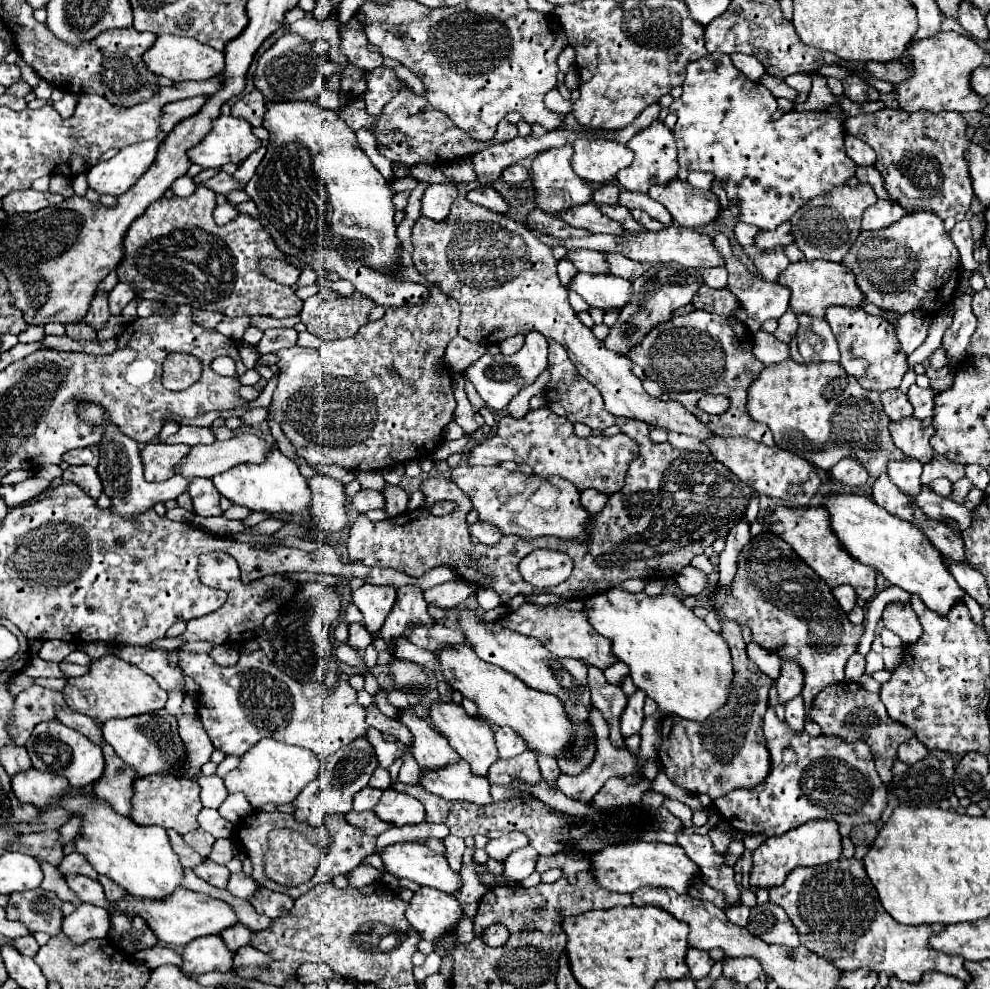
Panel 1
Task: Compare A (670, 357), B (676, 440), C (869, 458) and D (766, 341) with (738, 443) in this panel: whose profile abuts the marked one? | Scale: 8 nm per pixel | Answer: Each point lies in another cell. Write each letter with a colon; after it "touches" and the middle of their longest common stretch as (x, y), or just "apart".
A: touches (746, 437)
B: touches (705, 446)
C: touches (794, 454)
D: apart

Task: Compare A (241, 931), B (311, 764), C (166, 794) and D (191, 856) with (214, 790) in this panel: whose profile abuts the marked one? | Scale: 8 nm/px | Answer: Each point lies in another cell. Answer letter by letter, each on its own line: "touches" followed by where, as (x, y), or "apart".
A: apart
B: touches (225, 786)
C: touches (200, 792)
D: apart

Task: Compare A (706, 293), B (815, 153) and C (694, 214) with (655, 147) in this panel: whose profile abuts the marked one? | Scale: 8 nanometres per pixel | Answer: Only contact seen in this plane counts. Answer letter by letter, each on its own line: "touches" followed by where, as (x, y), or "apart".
A: apart
B: touches (675, 142)
C: touches (662, 184)

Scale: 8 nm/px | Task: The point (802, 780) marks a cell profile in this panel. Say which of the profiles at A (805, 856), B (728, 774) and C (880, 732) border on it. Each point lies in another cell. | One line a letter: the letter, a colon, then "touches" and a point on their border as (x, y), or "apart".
A: touches (810, 820)
B: touches (769, 760)
C: touches (869, 748)

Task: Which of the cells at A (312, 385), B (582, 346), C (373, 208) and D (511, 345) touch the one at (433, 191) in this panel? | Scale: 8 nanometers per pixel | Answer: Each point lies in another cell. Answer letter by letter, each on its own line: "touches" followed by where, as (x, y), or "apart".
A: touches (421, 199)
B: touches (443, 219)
C: apart
D: apart

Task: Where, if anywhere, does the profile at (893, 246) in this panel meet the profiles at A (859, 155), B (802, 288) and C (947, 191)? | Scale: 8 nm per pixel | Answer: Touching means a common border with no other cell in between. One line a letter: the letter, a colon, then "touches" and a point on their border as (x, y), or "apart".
A: apart
B: touches (855, 279)
C: touches (929, 212)

